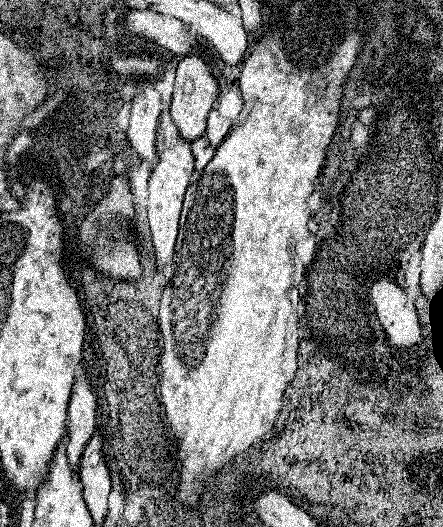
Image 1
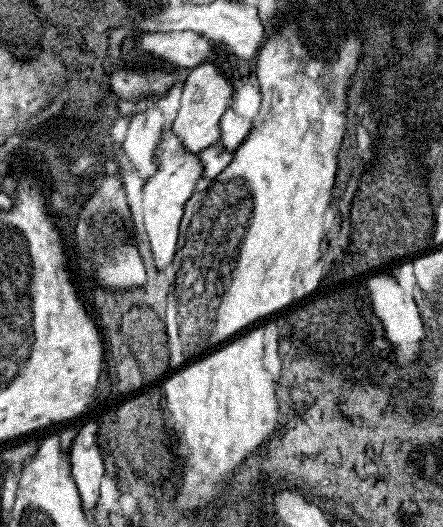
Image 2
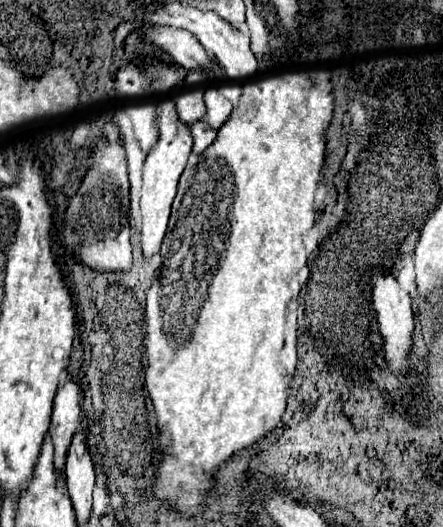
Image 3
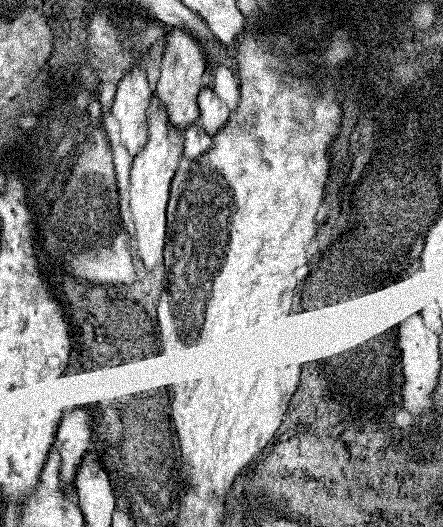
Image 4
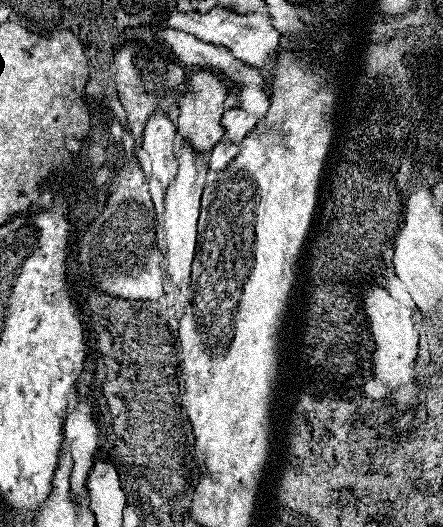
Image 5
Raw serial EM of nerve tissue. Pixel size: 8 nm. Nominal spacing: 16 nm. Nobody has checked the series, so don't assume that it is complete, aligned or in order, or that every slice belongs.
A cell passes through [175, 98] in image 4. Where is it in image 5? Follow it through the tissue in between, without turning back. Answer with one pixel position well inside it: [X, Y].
[203, 102]

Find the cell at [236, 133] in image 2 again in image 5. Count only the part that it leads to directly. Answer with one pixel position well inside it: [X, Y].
[240, 125]

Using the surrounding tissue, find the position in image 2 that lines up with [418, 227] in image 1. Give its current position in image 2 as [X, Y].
[419, 240]

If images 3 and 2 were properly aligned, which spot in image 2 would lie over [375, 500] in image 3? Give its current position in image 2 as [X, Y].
[371, 496]

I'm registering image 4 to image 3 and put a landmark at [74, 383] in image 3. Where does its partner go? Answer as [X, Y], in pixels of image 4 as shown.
[85, 409]

